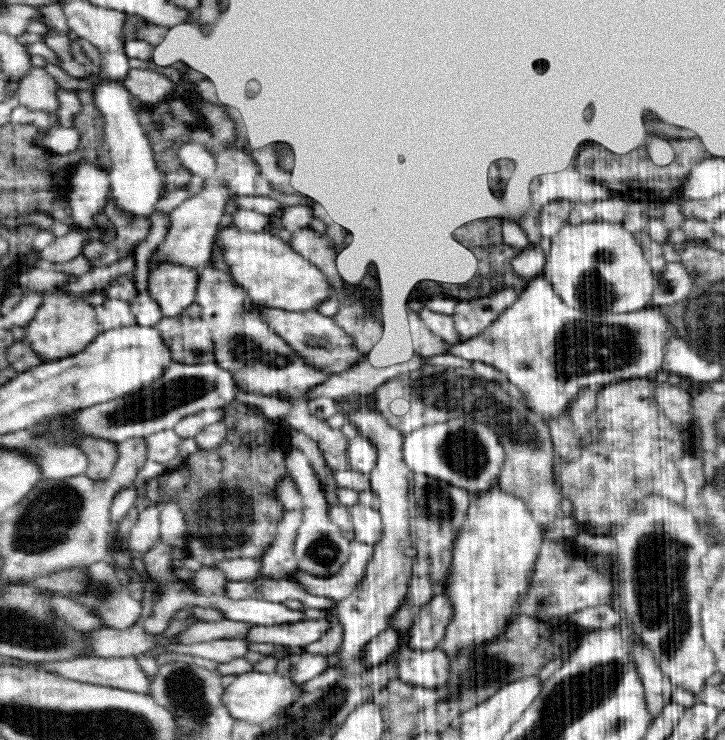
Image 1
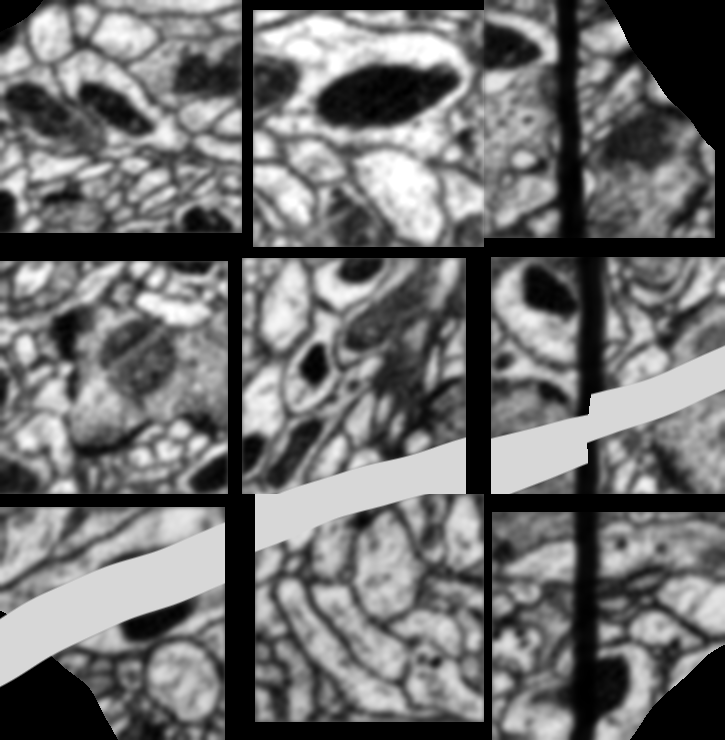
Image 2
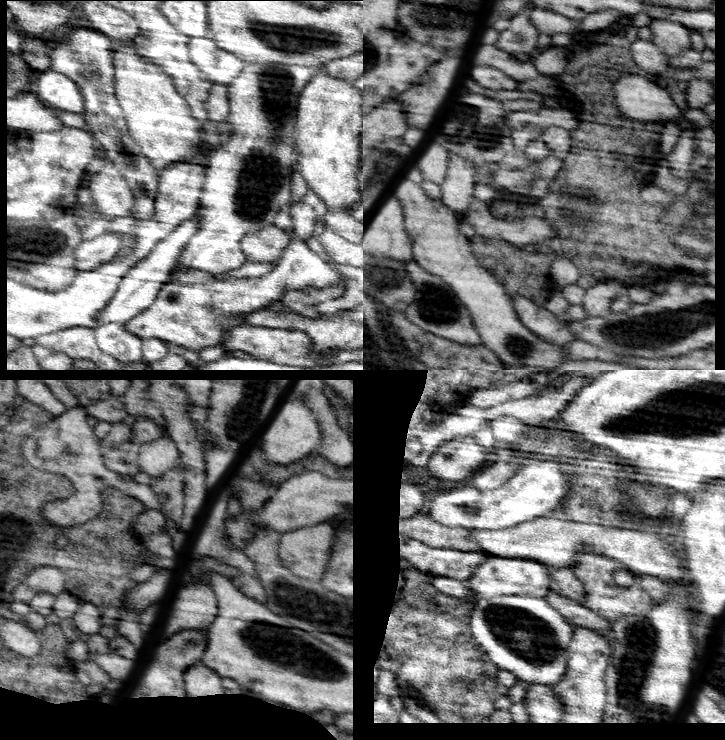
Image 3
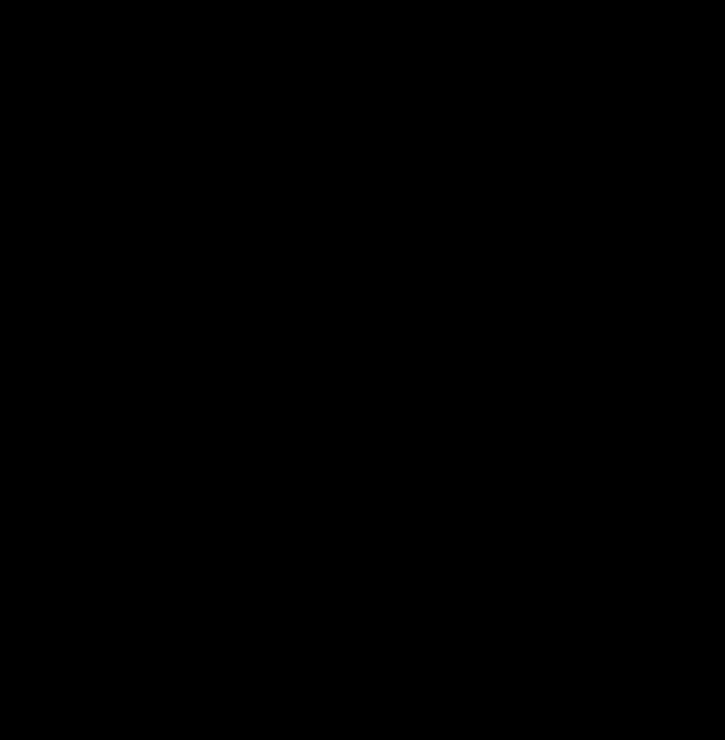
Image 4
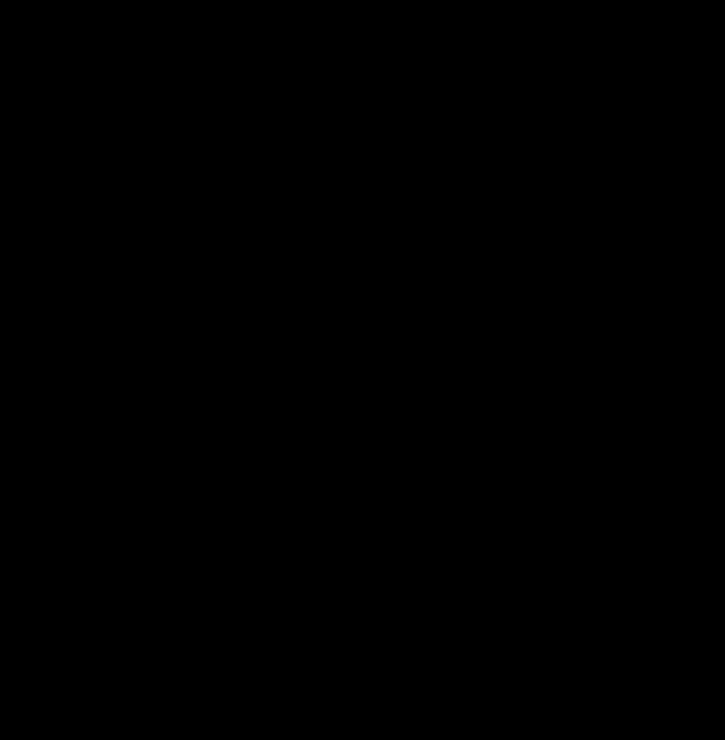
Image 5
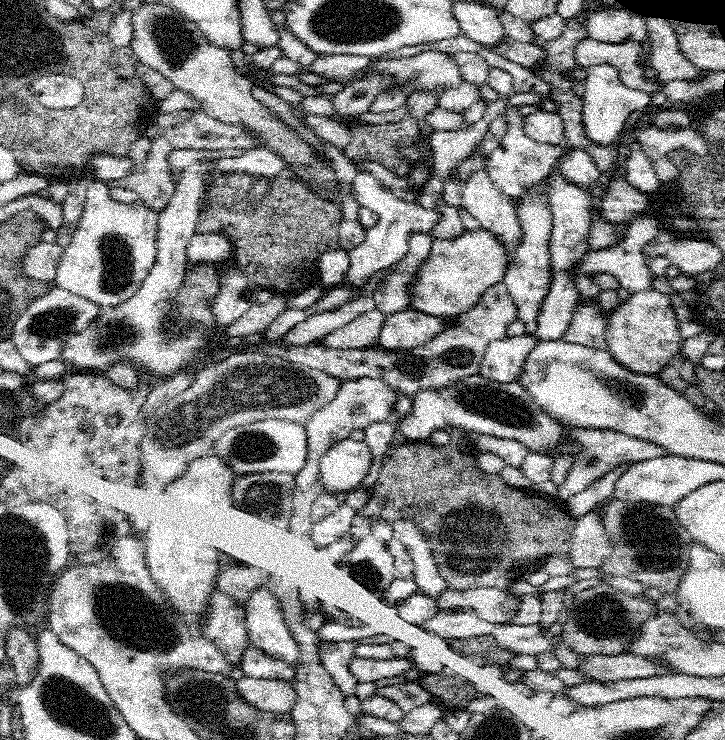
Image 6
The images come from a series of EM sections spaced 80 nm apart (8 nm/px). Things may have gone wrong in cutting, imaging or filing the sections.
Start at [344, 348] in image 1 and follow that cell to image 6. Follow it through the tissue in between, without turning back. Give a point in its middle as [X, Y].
[402, 332]

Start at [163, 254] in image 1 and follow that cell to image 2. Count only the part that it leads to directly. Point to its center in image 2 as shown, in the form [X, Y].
[427, 624]

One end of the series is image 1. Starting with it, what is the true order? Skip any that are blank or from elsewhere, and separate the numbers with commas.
1, 6, 2, 3

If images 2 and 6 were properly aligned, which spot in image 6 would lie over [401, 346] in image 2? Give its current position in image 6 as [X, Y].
[289, 354]

